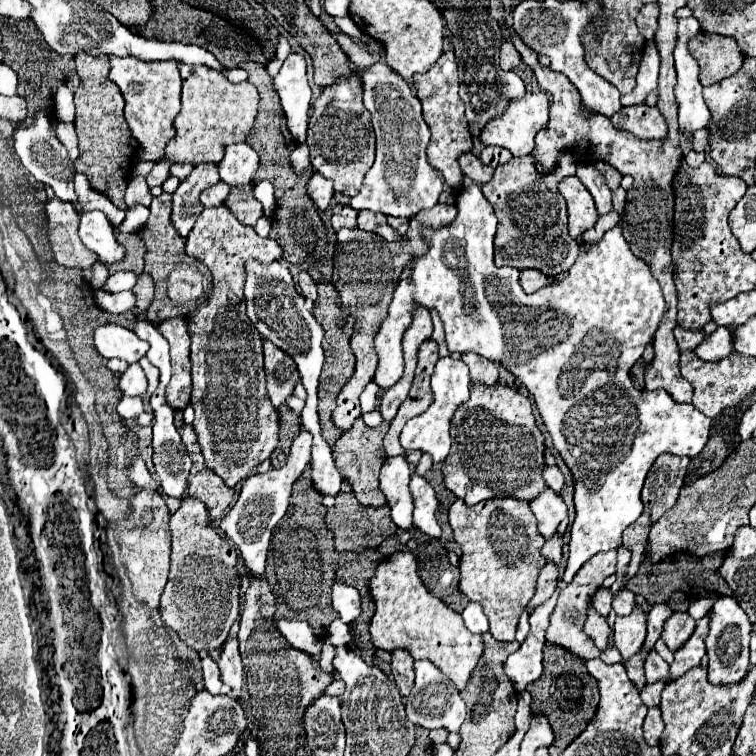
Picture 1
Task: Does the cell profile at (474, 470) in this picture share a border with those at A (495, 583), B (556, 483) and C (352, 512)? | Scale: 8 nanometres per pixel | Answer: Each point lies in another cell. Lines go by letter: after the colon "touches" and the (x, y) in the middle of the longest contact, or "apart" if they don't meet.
A: touches (492, 498)
B: touches (544, 477)
C: apart

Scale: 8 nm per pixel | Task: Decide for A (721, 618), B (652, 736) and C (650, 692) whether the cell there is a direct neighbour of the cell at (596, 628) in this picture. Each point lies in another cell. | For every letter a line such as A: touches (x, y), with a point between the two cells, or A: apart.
A: apart
B: apart
C: apart

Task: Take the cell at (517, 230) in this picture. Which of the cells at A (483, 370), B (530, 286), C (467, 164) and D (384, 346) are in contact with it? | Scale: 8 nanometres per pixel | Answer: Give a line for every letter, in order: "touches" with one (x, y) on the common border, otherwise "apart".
A: apart
B: touches (538, 270)
C: touches (490, 179)
D: touches (495, 233)

